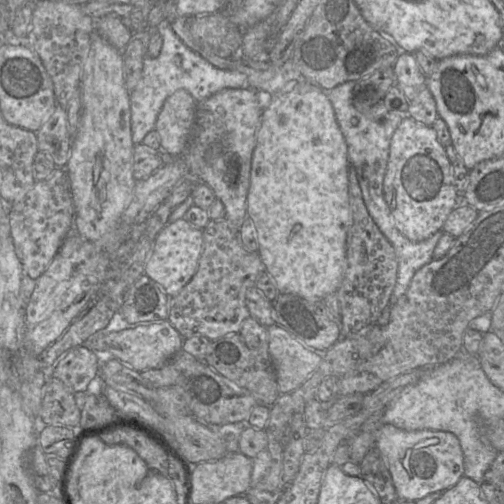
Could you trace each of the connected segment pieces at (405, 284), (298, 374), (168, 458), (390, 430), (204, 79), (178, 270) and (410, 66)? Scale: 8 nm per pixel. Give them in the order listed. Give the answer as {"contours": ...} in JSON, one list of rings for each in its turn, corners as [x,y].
{"contours":[[[[396,226],[387,232],[391,239],[386,233],[384,235],[394,247],[398,260],[398,277],[389,302],[377,321],[378,325],[382,327],[388,324],[393,306],[406,292],[415,273],[421,267],[434,260],[434,249],[444,234],[441,230],[428,239],[413,242],[401,234]]],[[[278,324],[268,327],[267,333],[279,392],[286,394],[294,391],[318,368],[323,358]]],[[[119,423],[111,430],[102,430],[99,436],[104,443],[114,443],[130,447],[146,463],[149,469],[168,477],[171,481],[174,479],[176,486],[178,486],[179,500],[182,502],[183,488],[187,484],[186,468],[180,459],[174,453],[170,453],[154,435],[136,426]]],[[[381,424],[375,431],[375,447],[386,463],[397,494],[417,501],[456,485],[464,476],[464,455],[459,439],[439,430],[407,431],[392,424]]],[[[166,19],[161,21],[156,28],[162,37],[162,47],[155,58],[146,54],[150,28],[145,32],[134,33],[134,36],[139,37],[143,42],[142,75],[135,89],[130,93],[131,133],[134,145],[143,143],[144,137],[155,129],[165,100],[178,89],[187,90],[198,103],[226,88],[250,88],[245,74],[237,70],[217,68],[188,48],[175,34]]],[[[184,217],[173,223],[167,223],[153,242],[144,274],[159,284],[169,297],[173,297],[196,273],[202,249],[203,229],[192,226]]],[[[411,53],[400,54],[392,66],[395,84],[401,89],[408,101],[426,85],[427,77],[420,69],[416,58]]]]}

